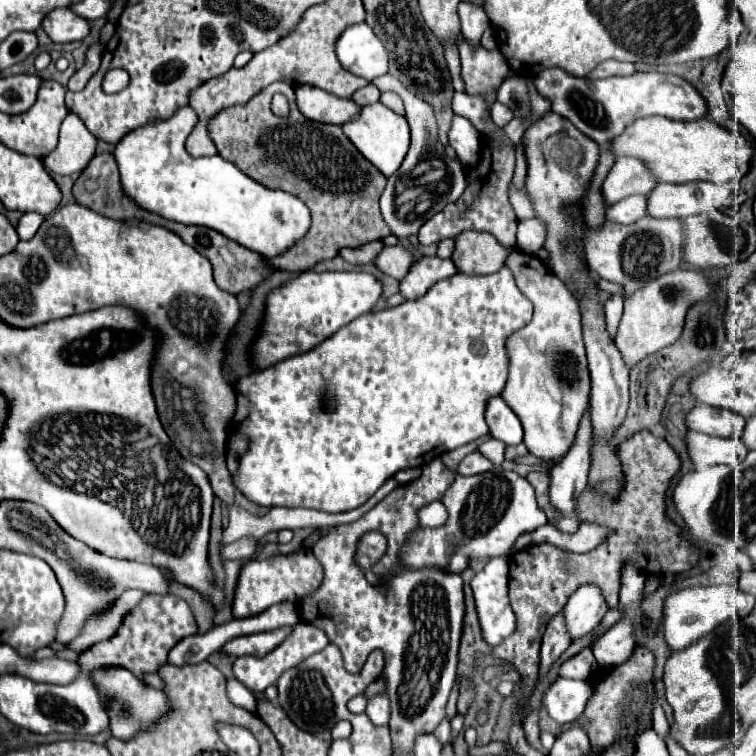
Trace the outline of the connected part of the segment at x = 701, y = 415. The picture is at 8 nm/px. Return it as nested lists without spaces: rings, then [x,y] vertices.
[[[695,406],[685,416],[685,426],[695,432],[723,436],[723,438],[737,438],[745,426],[745,420],[731,410],[713,408],[713,406]]]

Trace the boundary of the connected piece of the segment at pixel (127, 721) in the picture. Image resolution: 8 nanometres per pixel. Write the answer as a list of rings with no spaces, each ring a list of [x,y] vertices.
[[[103,666],[89,672],[89,678],[97,686],[103,704],[107,708],[109,720],[111,720],[111,732],[119,740],[129,740],[137,730],[147,728],[157,718],[169,712],[169,702],[161,690],[155,690],[147,684],[143,684],[131,670],[125,670],[123,666]]]

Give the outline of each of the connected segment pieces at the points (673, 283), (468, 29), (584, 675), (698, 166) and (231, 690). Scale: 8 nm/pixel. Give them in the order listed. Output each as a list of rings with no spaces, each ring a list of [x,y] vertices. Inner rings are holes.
[[[675,270],[659,276],[657,280],[645,284],[641,290],[633,292],[631,296],[625,298],[625,312],[617,328],[617,348],[621,350],[627,366],[631,368],[635,362],[641,358],[673,344],[681,330],[683,330],[683,320],[685,312],[691,304],[697,300],[709,298],[713,290],[713,284],[697,270]]]
[[[459,2],[459,18],[461,18],[461,30],[463,30],[465,40],[471,46],[479,46],[481,34],[491,26],[485,10],[469,2]]]
[[[583,648],[579,654],[575,654],[573,658],[565,660],[559,668],[559,676],[565,678],[573,678],[573,680],[587,680],[597,668],[597,660],[593,658],[591,648]]]
[[[663,116],[639,118],[625,132],[613,138],[609,150],[621,158],[641,158],[651,170],[657,182],[691,182],[691,180],[707,180],[715,184],[723,184],[735,178],[743,178],[749,170],[751,148],[747,140],[731,130],[721,128],[719,124],[701,118],[691,122],[677,122]]]
[[[231,678],[231,680],[227,682],[227,694],[229,694],[231,702],[235,702],[237,706],[247,706],[251,712],[257,712],[253,692],[251,692],[251,690],[247,690],[241,682],[237,682],[237,680],[233,680],[233,678]]]

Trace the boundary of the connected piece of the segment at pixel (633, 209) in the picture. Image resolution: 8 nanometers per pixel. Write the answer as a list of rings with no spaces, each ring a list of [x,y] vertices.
[[[633,196],[633,198],[623,198],[621,202],[607,206],[605,218],[617,224],[633,224],[645,214],[647,214],[647,196]]]

